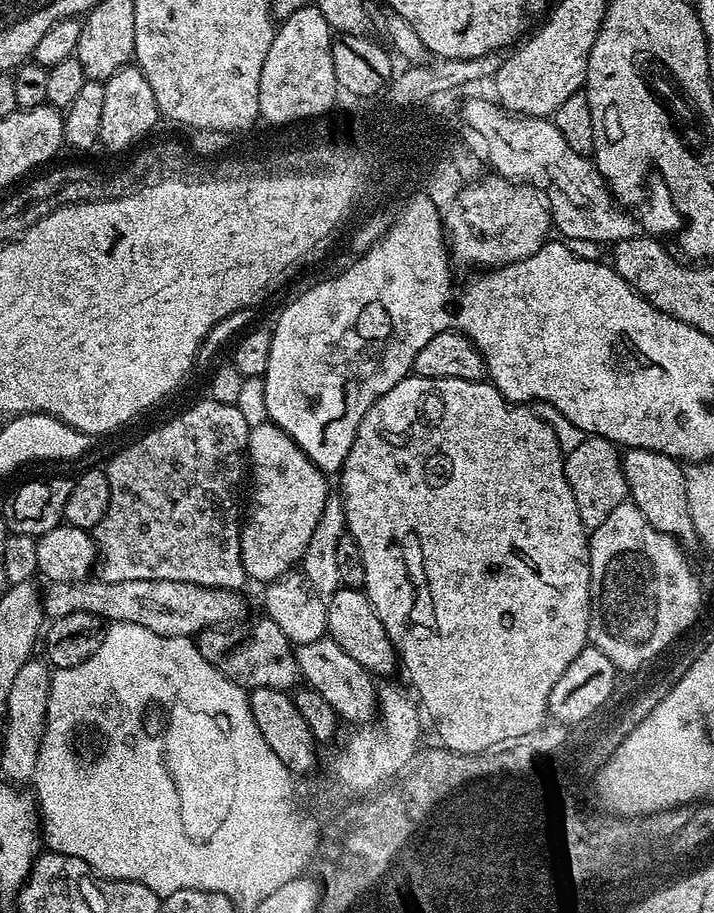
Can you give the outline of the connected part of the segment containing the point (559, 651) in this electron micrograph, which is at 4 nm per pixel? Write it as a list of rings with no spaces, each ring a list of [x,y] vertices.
[[[409,374],[404,377],[402,382],[395,384],[390,390],[386,390],[386,394],[379,396],[374,402],[374,406],[370,406],[370,410],[366,410],[366,414],[356,431],[354,446],[350,446],[350,454],[346,454],[344,467],[338,473],[338,479],[340,479],[338,499],[344,506],[346,532],[362,554],[362,566],[364,567],[362,591],[371,602],[374,614],[382,622],[382,626],[394,646],[399,663],[402,665],[402,672],[404,668],[409,682],[416,687],[417,693],[415,692],[415,695],[418,697],[419,707],[426,713],[427,719],[429,716],[436,723],[436,736],[440,739],[437,741],[452,752],[467,752],[469,754],[487,752],[514,738],[522,738],[522,734],[530,734],[534,730],[543,728],[548,716],[548,698],[554,682],[558,682],[558,678],[562,676],[562,670],[566,670],[566,666],[570,666],[570,662],[574,662],[574,658],[578,658],[578,654],[588,644],[588,619],[592,606],[592,567],[588,561],[590,536],[585,529],[582,518],[578,518],[578,502],[574,502],[574,494],[566,482],[564,458],[565,454],[559,448],[554,430],[546,422],[542,422],[541,418],[536,418],[531,407],[516,404],[512,400],[506,399],[491,382],[463,380],[462,378],[426,378],[425,376]]]

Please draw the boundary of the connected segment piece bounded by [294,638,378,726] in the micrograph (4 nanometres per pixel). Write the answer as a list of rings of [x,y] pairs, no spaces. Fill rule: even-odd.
[[[327,638],[318,642],[306,642],[299,645],[294,653],[300,671],[300,680],[307,687],[318,690],[318,694],[322,694],[322,698],[330,702],[330,706],[341,721],[348,723],[349,720],[349,725],[359,726],[369,723],[377,715],[377,689],[374,684],[372,688],[373,677],[361,664],[354,662],[354,658],[346,654],[346,650],[342,650],[338,642]]]

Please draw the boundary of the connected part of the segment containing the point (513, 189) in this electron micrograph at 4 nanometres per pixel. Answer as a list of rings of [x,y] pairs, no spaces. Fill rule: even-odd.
[[[484,174],[455,189],[456,197],[442,212],[442,223],[446,233],[446,244],[450,256],[457,265],[473,264],[476,270],[491,270],[515,260],[526,258],[541,251],[549,239],[548,230],[553,227],[548,201],[537,189],[514,180],[506,180],[495,174]]]

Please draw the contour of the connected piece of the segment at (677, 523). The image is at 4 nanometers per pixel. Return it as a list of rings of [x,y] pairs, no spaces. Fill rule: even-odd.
[[[630,448],[623,453],[622,470],[631,503],[642,510],[646,522],[650,522],[654,530],[662,530],[681,542],[695,537],[694,524],[687,506],[687,478],[681,461],[675,460],[673,456],[658,454],[654,450]]]

